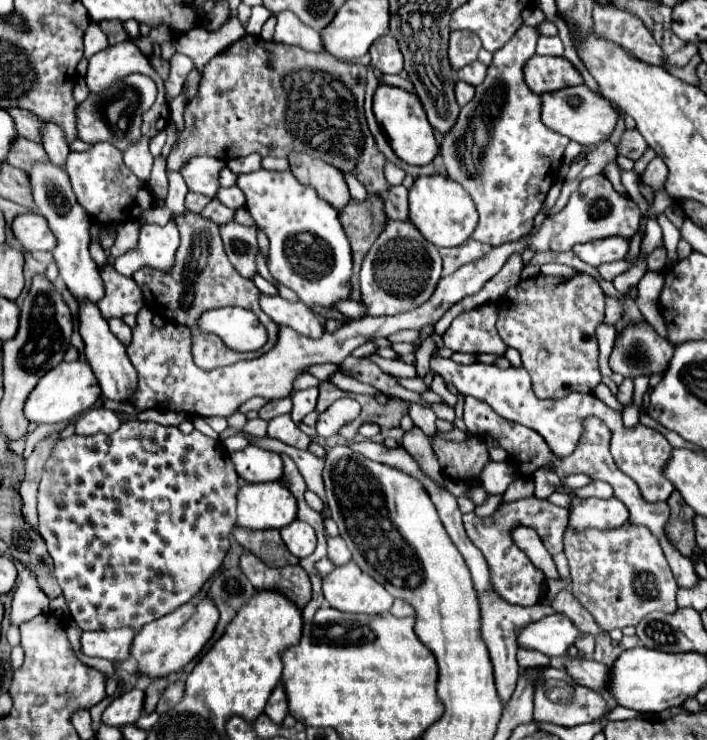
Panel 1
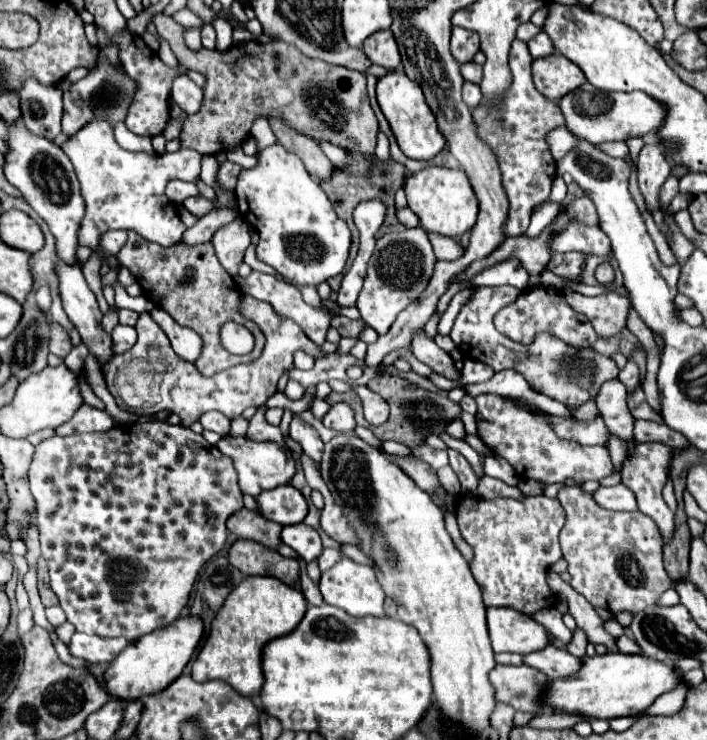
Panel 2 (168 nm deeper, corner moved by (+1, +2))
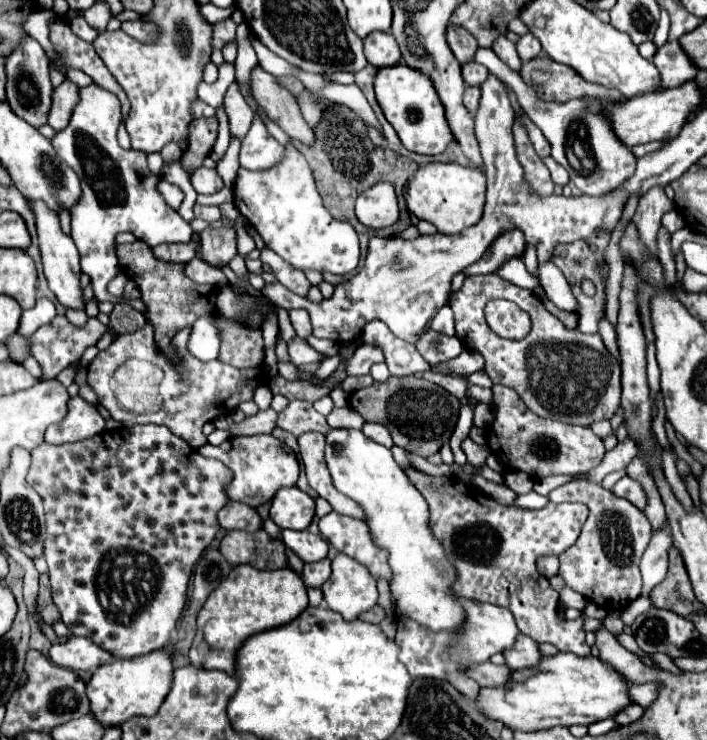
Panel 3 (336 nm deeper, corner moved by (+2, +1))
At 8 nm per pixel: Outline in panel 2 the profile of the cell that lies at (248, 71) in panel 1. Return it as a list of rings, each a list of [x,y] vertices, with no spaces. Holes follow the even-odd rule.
[[[156,13],[152,17],[152,23],[156,25],[158,35],[170,43],[174,55],[178,57],[178,63],[184,65],[186,69],[206,75],[206,79],[208,79],[206,87],[204,87],[204,103],[202,103],[200,113],[190,115],[184,121],[184,127],[180,133],[182,147],[196,149],[198,153],[204,153],[204,155],[216,155],[220,151],[228,151],[248,139],[250,125],[258,115],[264,115],[264,117],[276,115],[276,117],[282,117],[286,123],[290,123],[296,131],[306,133],[306,135],[314,137],[316,141],[328,139],[342,149],[352,149],[352,151],[358,151],[368,157],[374,155],[378,121],[368,103],[366,77],[362,73],[350,71],[350,69],[344,69],[338,65],[330,65],[326,61],[316,61],[316,59],[304,57],[296,47],[286,45],[286,43],[250,41],[250,43],[232,45],[226,51],[208,51],[208,49],[190,51],[182,39],[184,27],[178,25],[172,17],[168,17],[164,13]]]

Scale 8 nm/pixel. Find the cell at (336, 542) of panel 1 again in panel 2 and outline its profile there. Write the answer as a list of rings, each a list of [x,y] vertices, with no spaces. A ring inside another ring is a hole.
[[[324,549],[322,555],[318,557],[318,567],[320,567],[320,571],[330,569],[340,557],[342,557],[342,553],[340,553],[338,549]]]

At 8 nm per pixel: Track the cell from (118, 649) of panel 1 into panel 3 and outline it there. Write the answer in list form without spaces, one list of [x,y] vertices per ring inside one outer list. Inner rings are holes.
[[[73,636],[67,644],[53,644],[49,650],[49,658],[63,668],[71,670],[93,670],[105,662],[113,662],[113,654],[89,642],[89,638]]]

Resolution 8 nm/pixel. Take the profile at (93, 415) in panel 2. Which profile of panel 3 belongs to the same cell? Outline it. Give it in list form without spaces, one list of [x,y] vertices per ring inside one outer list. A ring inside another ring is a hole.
[[[81,396],[69,400],[69,412],[63,422],[51,424],[45,432],[45,442],[61,444],[61,442],[77,442],[91,438],[93,434],[101,434],[105,430],[105,418],[99,410],[85,402]]]

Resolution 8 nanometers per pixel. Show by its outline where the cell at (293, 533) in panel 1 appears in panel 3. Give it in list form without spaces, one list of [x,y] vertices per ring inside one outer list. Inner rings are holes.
[[[283,530],[281,532],[283,544],[291,548],[303,562],[317,562],[327,556],[329,544],[319,536],[307,530]]]

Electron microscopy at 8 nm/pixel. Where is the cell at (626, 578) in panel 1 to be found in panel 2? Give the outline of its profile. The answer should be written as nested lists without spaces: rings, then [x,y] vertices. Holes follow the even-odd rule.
[[[580,485],[562,487],[558,491],[558,501],[566,511],[560,545],[568,561],[568,573],[572,575],[570,587],[584,595],[590,605],[612,613],[640,613],[670,589],[672,581],[662,563],[662,539],[650,517],[640,511],[602,509],[592,493],[584,491]]]

